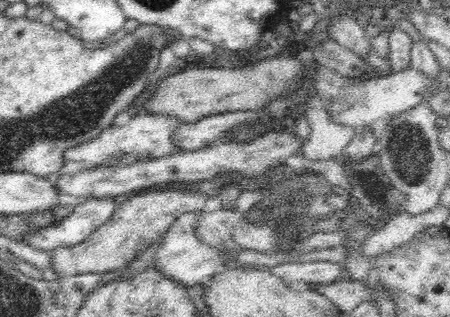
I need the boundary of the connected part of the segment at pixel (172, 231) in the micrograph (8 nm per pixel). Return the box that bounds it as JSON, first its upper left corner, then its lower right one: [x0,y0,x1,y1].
[153,213,227,288]

